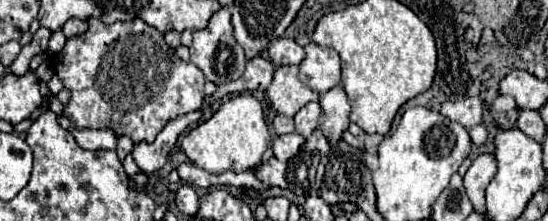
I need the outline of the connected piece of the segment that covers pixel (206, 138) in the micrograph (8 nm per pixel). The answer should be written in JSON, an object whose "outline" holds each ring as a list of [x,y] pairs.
{"outline":[[[241,93],[225,101],[209,121],[197,125],[193,131],[189,131],[183,137],[183,151],[195,163],[197,167],[209,171],[209,173],[223,173],[223,171],[249,171],[253,169],[265,149],[271,145],[269,129],[265,123],[263,107],[251,93]]]}

